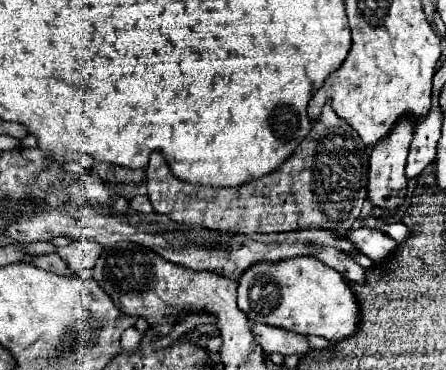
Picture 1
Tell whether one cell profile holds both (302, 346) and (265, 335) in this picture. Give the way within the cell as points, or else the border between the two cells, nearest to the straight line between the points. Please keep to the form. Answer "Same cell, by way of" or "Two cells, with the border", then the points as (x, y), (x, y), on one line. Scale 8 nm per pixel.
Same cell, by way of (284, 342)

